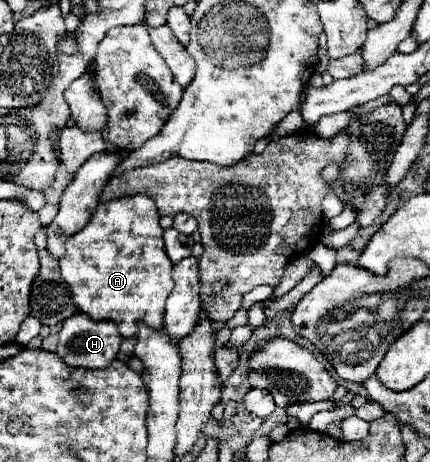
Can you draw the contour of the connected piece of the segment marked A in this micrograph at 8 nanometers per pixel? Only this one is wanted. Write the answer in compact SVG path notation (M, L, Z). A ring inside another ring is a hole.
M135 194L135 196L123 196L109 202L101 202L95 214L91 216L89 224L67 238L65 248L67 252L59 260L61 276L69 284L73 304L81 312L89 314L93 320L111 318L119 326L121 336L135 336L137 322L145 322L153 330L163 328L165 300L173 288L173 280L171 280L173 264L165 254L163 228L159 224L159 212L151 198L143 194Z

